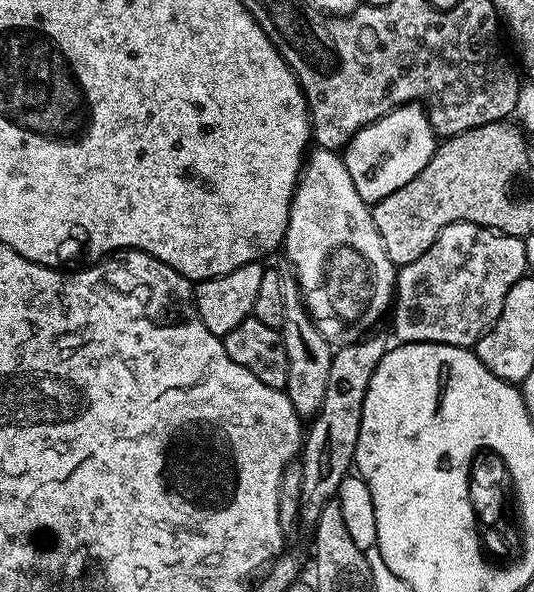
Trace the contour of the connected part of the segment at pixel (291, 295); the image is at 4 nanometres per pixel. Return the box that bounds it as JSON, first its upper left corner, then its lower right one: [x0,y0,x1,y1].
[280,274,334,417]

